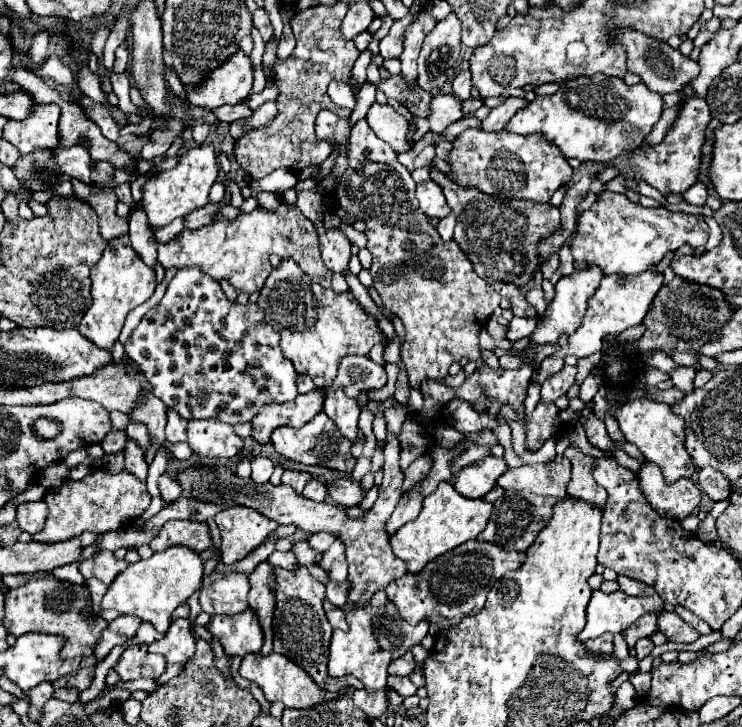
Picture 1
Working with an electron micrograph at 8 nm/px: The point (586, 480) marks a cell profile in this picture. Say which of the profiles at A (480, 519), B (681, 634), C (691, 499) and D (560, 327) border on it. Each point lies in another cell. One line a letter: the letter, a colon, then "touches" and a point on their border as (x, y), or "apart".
A: apart
B: apart
C: apart
D: apart

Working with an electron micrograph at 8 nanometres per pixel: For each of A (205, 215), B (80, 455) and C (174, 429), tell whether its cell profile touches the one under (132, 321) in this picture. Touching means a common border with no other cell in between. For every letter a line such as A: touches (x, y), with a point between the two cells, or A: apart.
A: apart
B: apart
C: apart

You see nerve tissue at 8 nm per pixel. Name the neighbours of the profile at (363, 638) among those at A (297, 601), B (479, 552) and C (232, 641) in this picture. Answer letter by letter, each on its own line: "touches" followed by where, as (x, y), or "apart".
A: touches (327, 659)
B: touches (408, 621)
C: apart

